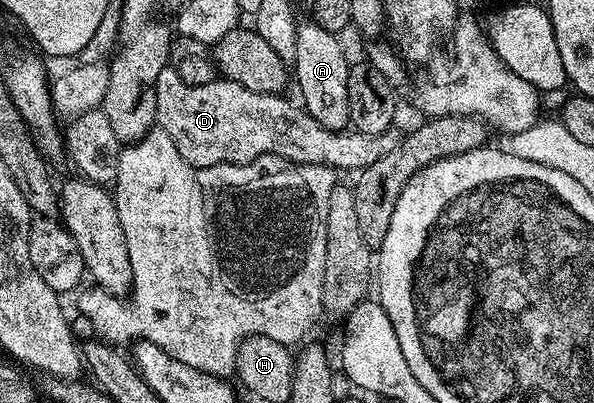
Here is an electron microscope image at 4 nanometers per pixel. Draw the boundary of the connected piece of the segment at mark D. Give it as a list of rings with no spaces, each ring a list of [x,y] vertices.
[[[167,66],[162,69],[162,73],[158,73],[156,121],[159,130],[168,134],[180,156],[191,167],[218,167],[221,163],[253,163],[263,155],[277,155],[295,163],[313,163],[330,167],[340,173],[359,173],[364,168],[374,165],[374,161],[382,161],[386,153],[396,148],[398,135],[395,135],[395,130],[389,129],[380,135],[362,133],[355,129],[331,131],[320,127],[318,121],[314,121],[314,117],[310,117],[303,106],[296,104],[295,107],[290,100],[284,98],[283,94],[254,93],[254,89],[246,89],[223,77],[217,77],[210,84],[195,87],[188,85],[172,67]]]

